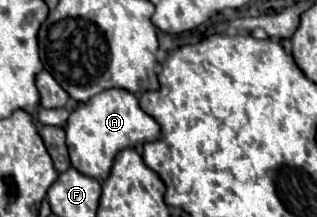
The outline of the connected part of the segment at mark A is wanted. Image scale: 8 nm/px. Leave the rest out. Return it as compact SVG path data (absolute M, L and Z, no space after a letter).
M105 89L93 95L89 101L79 103L67 119L65 133L71 165L81 173L93 175L101 181L105 175L109 175L109 167L113 165L117 151L125 147L139 149L149 139L157 139L157 131L157 121L139 107L139 101L133 93L127 89Z

